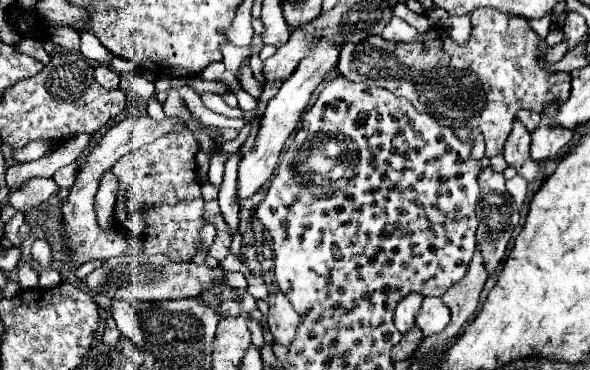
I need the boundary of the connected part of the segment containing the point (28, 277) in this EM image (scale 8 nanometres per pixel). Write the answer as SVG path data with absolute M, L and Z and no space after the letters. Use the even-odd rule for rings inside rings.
M21 262L18 269L18 283L23 291L39 287L39 275L31 262Z

